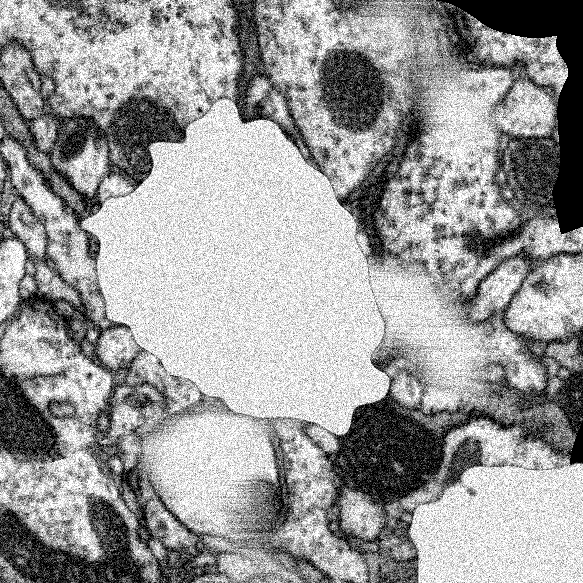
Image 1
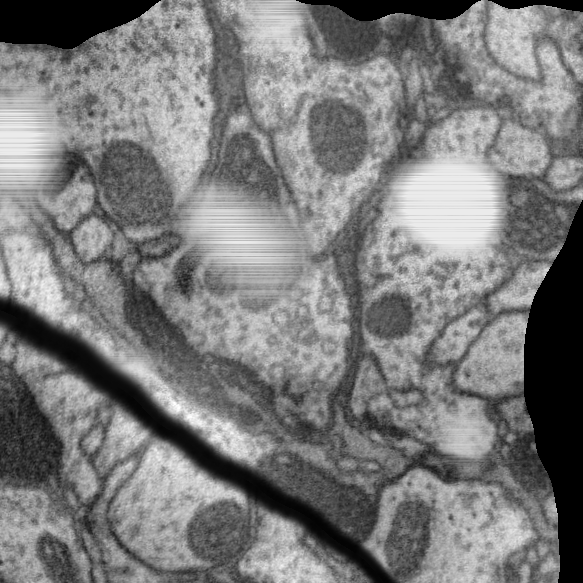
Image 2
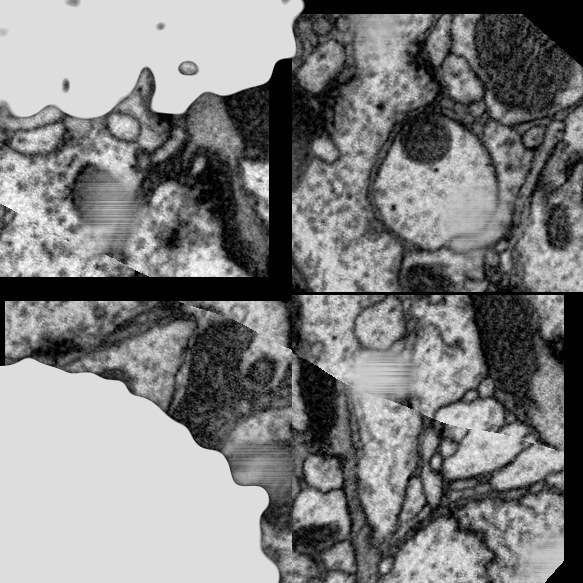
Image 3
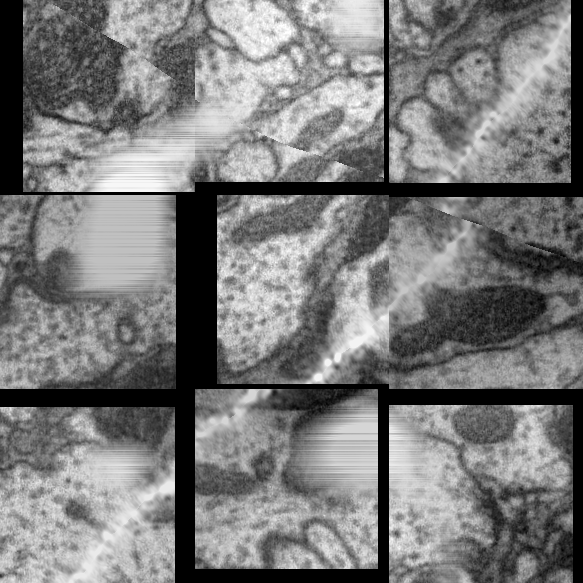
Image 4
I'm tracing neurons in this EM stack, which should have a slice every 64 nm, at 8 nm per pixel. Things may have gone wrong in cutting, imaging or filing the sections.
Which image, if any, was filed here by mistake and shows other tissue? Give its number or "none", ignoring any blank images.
none

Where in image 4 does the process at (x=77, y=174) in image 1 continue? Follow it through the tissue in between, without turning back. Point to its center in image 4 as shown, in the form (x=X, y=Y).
(x=437, y=141)

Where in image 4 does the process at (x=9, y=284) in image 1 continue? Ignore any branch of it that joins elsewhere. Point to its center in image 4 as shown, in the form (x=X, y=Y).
(x=259, y=30)

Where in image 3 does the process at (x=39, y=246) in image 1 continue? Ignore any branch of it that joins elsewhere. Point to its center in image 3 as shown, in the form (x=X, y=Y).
(x=415, y=499)

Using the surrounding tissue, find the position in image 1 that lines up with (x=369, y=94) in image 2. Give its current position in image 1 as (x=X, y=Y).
(x=382, y=54)

